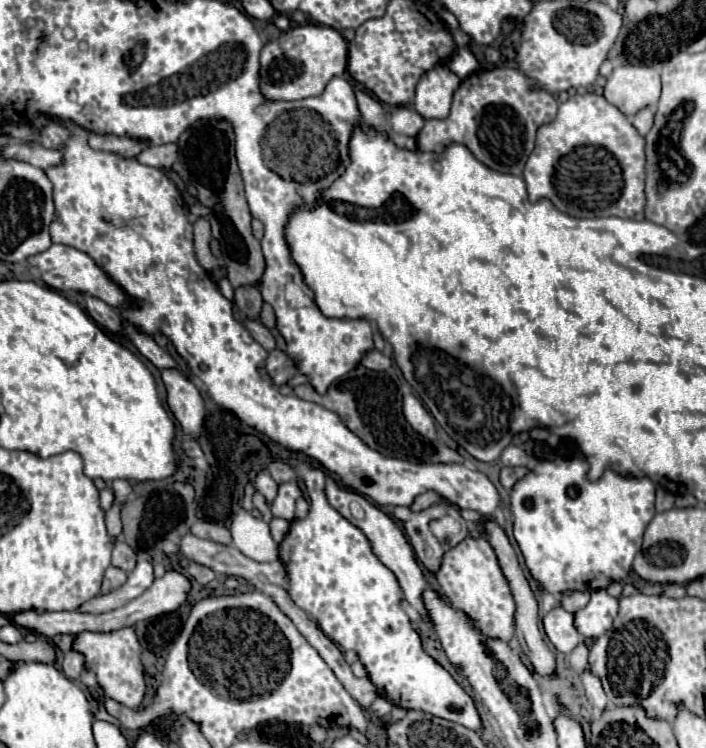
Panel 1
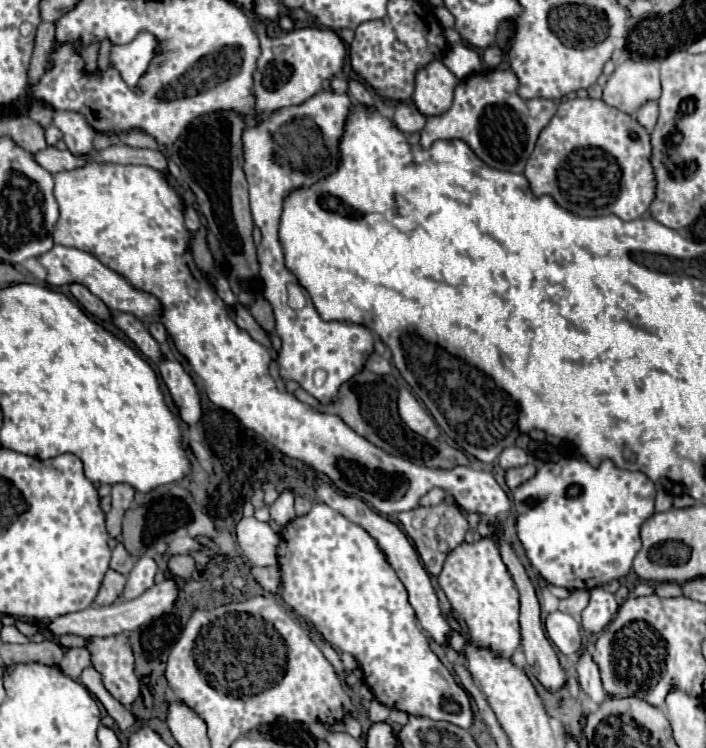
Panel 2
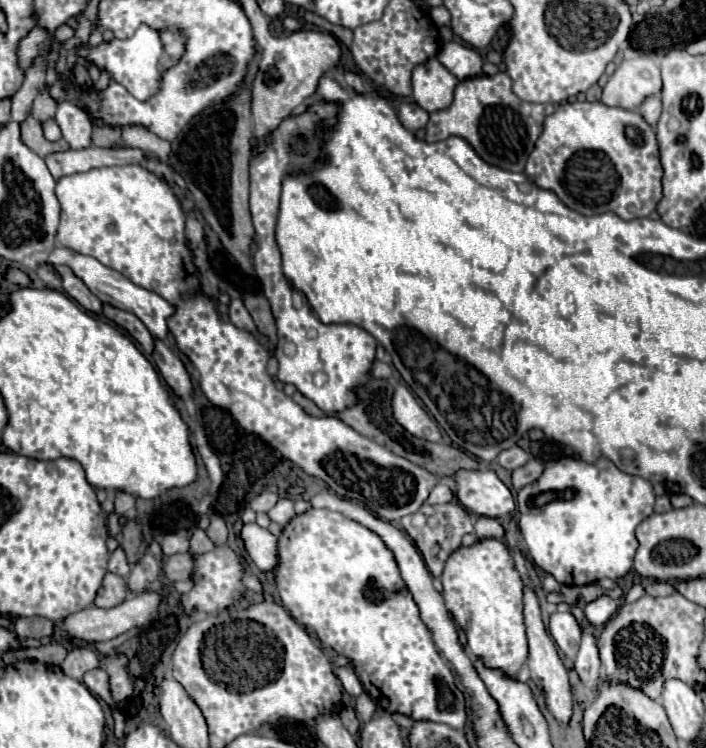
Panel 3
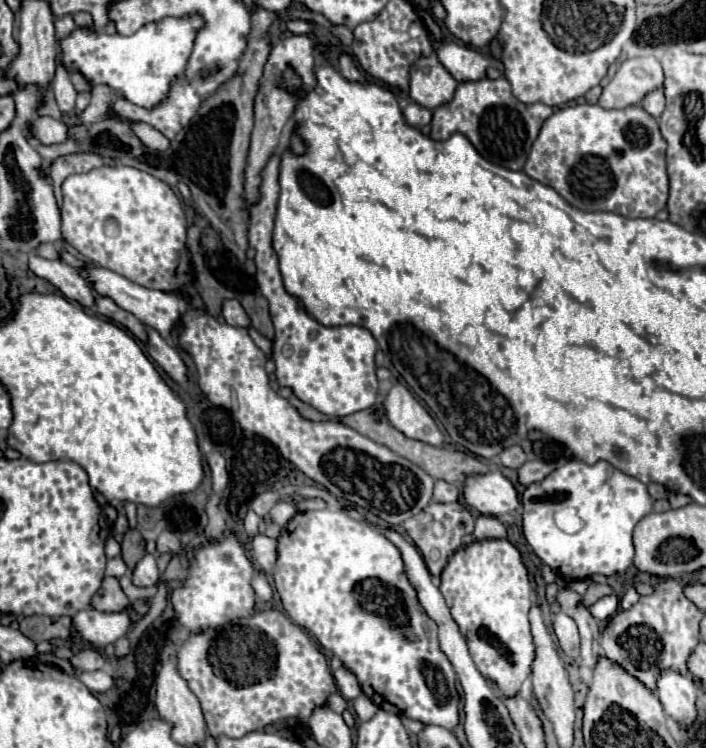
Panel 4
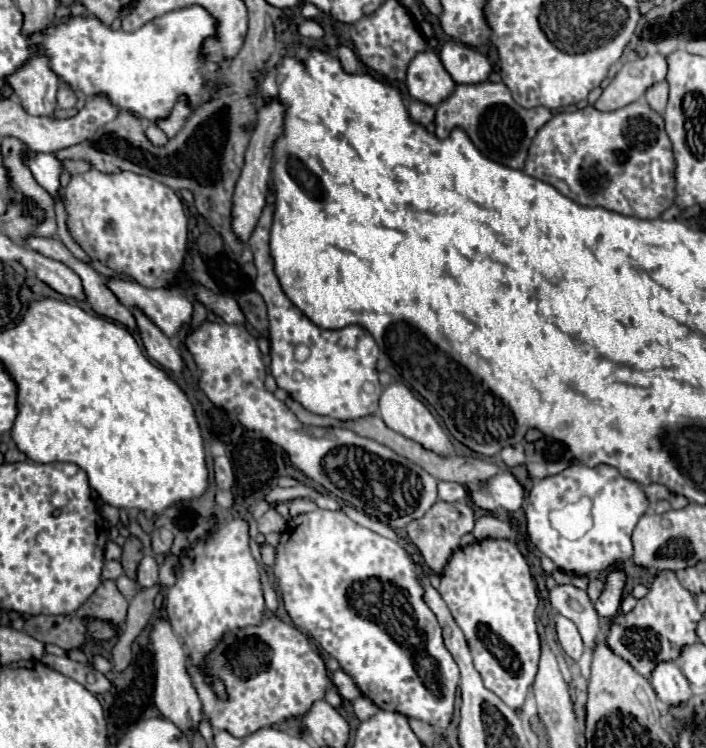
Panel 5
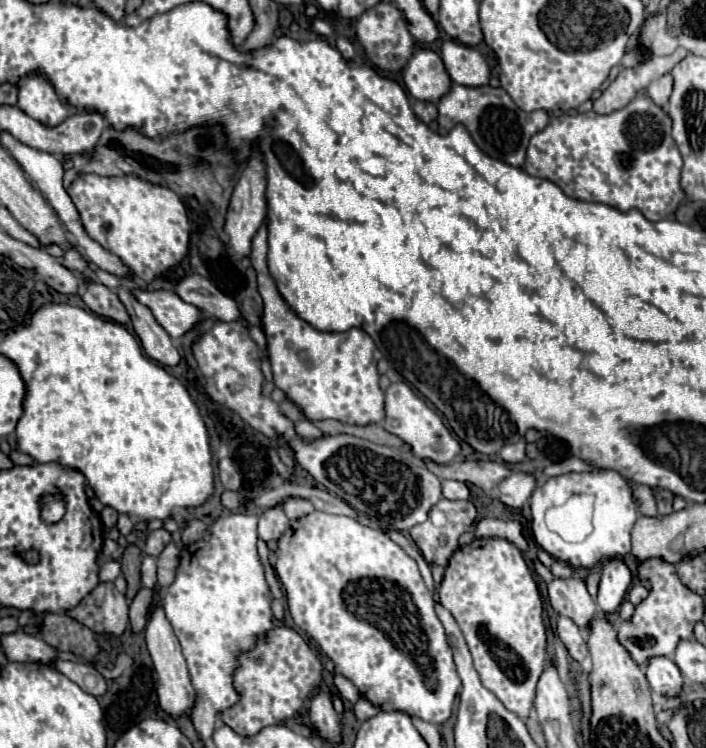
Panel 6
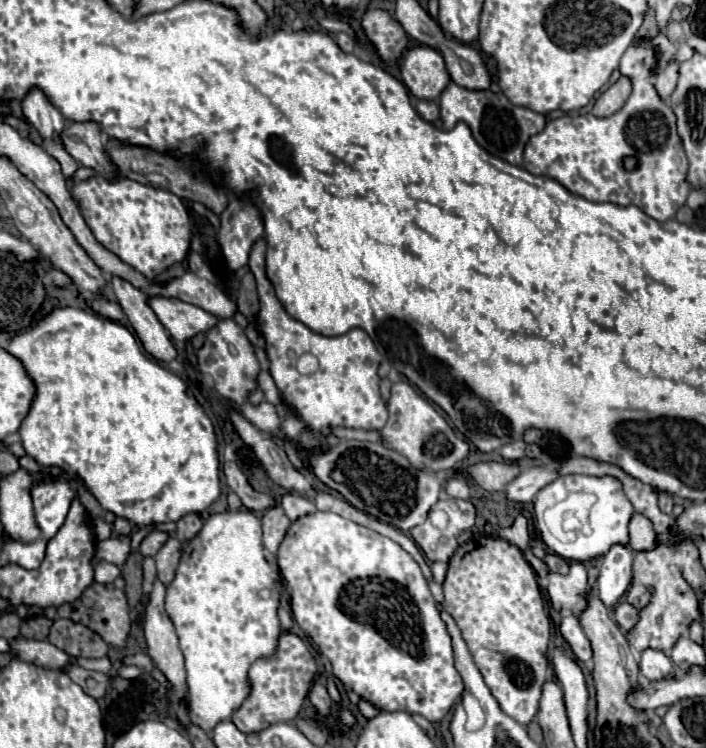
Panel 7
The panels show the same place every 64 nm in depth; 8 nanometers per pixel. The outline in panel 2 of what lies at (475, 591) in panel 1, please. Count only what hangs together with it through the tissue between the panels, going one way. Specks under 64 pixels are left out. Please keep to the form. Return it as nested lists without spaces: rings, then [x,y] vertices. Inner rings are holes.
[[[492,536],[480,538],[478,542],[462,542],[456,546],[438,576],[438,584],[450,600],[454,612],[464,620],[468,636],[478,646],[494,648],[498,654],[510,658],[520,648],[520,624],[518,624],[518,590],[514,588],[512,576],[502,564],[498,544]]]

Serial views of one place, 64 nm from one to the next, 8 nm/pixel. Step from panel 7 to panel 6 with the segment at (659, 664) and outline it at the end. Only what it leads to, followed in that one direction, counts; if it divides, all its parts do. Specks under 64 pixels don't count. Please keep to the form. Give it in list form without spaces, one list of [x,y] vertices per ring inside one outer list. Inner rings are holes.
[[[660,656],[660,658],[650,660],[650,664],[646,666],[646,678],[648,678],[648,684],[652,686],[652,690],[660,696],[676,698],[682,694],[684,678],[672,658]]]

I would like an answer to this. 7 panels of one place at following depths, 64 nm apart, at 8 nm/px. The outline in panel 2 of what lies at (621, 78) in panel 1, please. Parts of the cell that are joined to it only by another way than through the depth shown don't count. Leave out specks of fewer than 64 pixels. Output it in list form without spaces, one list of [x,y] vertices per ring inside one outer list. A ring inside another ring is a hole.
[[[652,60],[620,64],[604,86],[604,102],[634,116],[648,100],[660,98],[660,74]]]

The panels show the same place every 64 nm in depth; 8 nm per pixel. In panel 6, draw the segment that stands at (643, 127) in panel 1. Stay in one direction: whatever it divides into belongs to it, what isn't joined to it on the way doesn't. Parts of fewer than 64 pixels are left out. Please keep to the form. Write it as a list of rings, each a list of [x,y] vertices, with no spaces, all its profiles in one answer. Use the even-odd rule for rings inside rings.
[[[670,74],[654,80],[654,82],[646,88],[646,94],[648,94],[660,108],[666,108],[666,106],[668,106],[670,92],[672,92],[672,76],[670,76]]]

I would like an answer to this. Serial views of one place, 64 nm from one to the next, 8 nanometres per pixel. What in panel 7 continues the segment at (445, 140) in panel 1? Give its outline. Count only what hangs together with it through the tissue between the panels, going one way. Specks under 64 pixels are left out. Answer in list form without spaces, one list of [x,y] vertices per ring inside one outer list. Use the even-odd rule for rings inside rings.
[[[450,82],[440,96],[440,118],[444,128],[454,128],[458,122],[466,122],[472,130],[472,136],[486,152],[514,166],[522,164],[524,146],[530,136],[542,132],[542,128],[546,126],[544,114],[514,106],[502,92],[498,98],[498,94],[494,94],[492,90],[468,90],[454,82]]]

